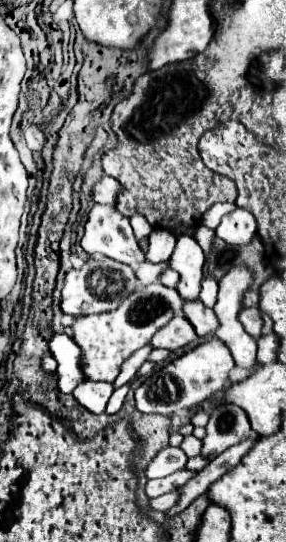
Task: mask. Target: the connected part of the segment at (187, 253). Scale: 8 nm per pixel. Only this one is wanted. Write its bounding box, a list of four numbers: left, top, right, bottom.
[171,236,203,300]

